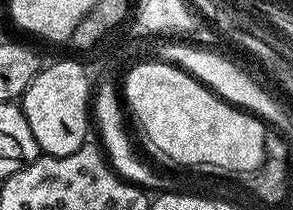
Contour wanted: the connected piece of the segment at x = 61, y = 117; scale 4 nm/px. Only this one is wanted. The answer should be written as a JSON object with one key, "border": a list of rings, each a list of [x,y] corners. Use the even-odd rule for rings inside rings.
{"border":[[[60,60],[57,64],[41,67],[39,74],[30,82],[24,91],[19,106],[24,111],[26,122],[30,126],[30,134],[34,136],[37,149],[45,156],[65,156],[74,154],[88,139],[90,128],[90,101],[94,96],[94,88],[88,85],[88,72],[76,60]]]}

